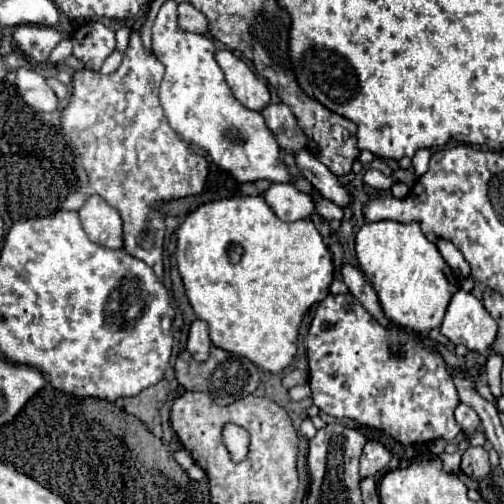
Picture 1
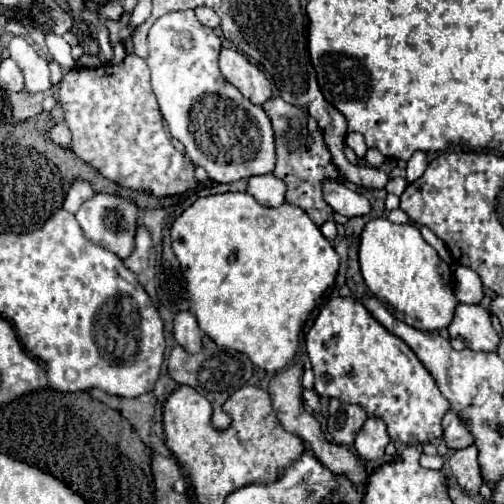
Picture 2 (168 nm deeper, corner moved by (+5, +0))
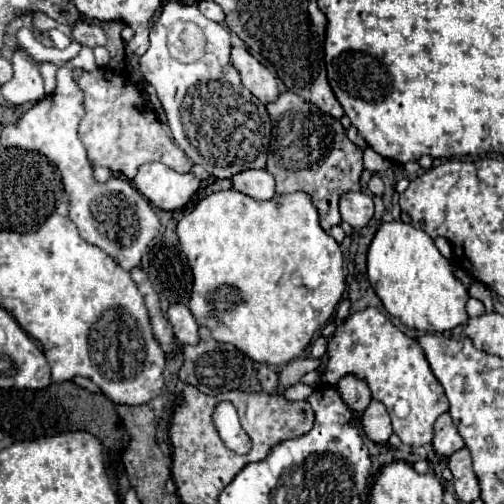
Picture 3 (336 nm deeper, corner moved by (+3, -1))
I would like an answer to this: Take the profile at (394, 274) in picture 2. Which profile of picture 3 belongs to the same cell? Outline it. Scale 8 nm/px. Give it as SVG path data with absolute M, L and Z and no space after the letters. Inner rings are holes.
M382 223L368 247L368 279L386 311L408 329L422 333L444 333L466 321L468 291L452 275L452 265L436 249L424 231L402 223Z

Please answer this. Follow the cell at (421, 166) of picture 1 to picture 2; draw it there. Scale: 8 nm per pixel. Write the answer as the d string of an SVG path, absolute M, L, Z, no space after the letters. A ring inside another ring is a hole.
M416 152L416 154L408 160L408 168L406 168L408 176L406 176L406 180L408 180L408 182L414 182L416 178L420 178L420 174L426 170L426 166L428 166L426 154L424 154L424 152Z

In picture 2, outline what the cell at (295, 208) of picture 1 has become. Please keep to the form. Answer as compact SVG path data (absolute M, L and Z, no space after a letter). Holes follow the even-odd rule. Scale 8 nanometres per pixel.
M262 174L262 176L252 176L248 178L248 188L246 192L250 196L254 196L262 206L280 206L284 204L284 194L286 194L286 186L284 182L280 182L280 178L276 178L274 174Z

